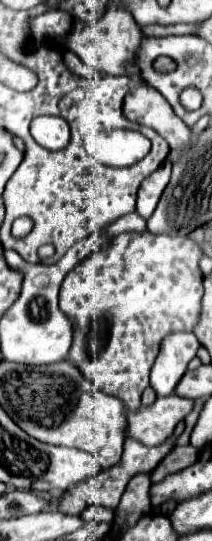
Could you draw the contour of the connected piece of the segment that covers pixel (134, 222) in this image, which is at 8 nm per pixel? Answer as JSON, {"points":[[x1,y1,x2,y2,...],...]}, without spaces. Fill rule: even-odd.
{"points":[[130,214,108,226,104,230,104,236,112,238,124,232,143,232,144,230,146,230,146,220,140,218,138,214]]}

